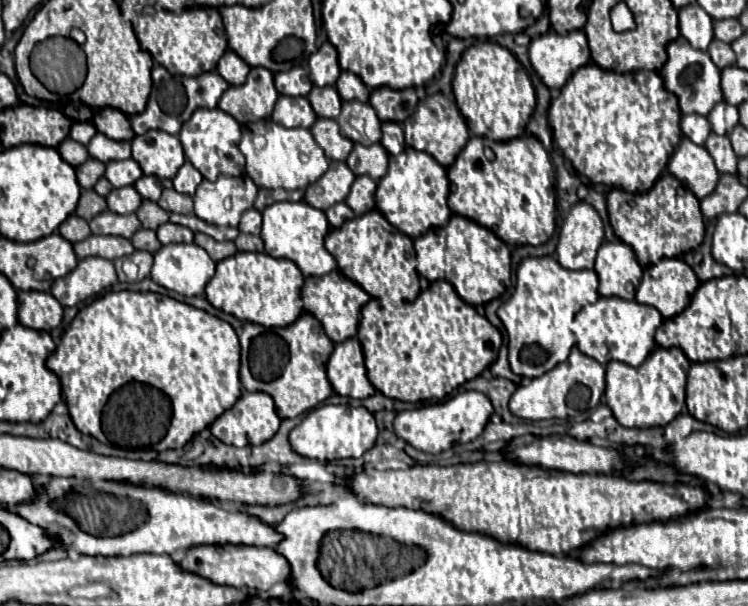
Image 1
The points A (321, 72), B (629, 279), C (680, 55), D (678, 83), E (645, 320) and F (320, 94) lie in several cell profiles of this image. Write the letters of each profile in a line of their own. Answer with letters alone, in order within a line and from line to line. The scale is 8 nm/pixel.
A
B
C D
E
F

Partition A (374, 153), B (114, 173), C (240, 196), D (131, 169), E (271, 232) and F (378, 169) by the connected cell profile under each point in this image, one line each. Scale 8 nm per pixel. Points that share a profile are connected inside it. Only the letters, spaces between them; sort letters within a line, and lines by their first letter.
A F
B D
C
E

